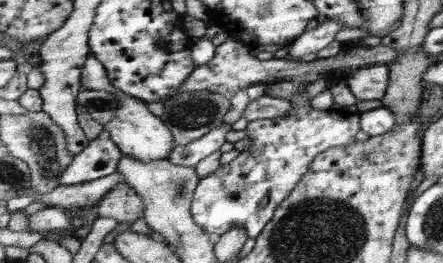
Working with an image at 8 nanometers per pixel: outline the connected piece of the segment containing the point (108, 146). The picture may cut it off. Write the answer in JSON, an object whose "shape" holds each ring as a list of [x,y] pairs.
{"shape":[[[102,130],[77,153],[69,166],[59,174],[60,185],[93,182],[113,174],[123,153],[113,142],[108,130]]]}

